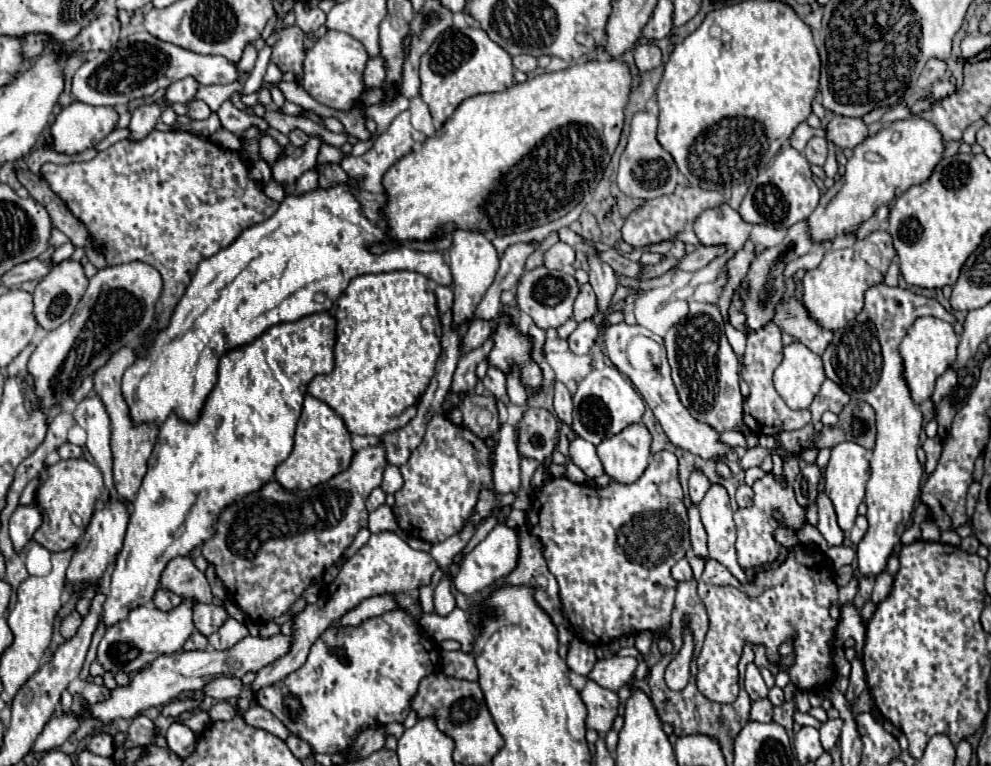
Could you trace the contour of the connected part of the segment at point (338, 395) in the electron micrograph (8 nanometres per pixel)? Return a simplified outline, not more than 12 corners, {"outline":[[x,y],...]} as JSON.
{"outline":[[357,276],[307,392],[351,434],[415,416],[435,374],[431,280]]}

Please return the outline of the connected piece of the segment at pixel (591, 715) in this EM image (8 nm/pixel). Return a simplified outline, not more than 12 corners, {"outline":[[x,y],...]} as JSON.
{"outline":[[587,680],[581,698],[587,728],[605,736],[619,696]]}

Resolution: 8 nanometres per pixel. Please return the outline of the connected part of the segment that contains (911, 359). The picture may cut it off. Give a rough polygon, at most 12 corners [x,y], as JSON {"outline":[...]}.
{"outline":[[917,318],[899,346],[917,404],[957,356],[953,326]]}

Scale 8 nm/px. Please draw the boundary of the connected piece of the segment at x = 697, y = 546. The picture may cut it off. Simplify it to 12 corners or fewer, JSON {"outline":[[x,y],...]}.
{"outline":[[697,504],[689,506],[693,552],[707,558],[707,532]]}

